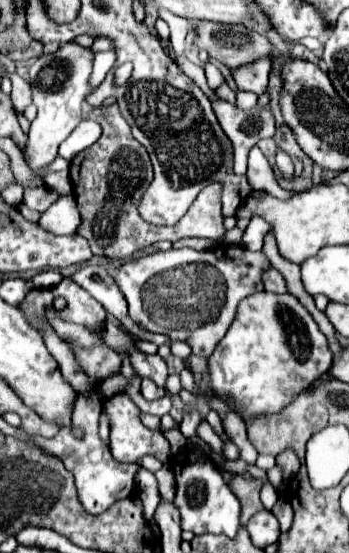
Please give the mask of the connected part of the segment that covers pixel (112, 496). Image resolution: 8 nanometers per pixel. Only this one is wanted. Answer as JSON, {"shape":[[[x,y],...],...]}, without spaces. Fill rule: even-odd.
{"shape":[[[80,393],[76,399],[76,409],[72,413],[72,425],[70,427],[62,427],[62,431],[58,431],[56,437],[46,439],[46,437],[32,437],[32,443],[36,447],[40,447],[42,451],[56,455],[64,461],[64,465],[70,469],[70,473],[76,477],[76,489],[78,489],[78,497],[80,503],[84,505],[84,509],[88,513],[102,513],[106,511],[112,503],[116,503],[118,499],[124,499],[126,495],[130,495],[136,487],[136,473],[140,469],[140,465],[128,465],[128,463],[118,463],[112,459],[108,443],[104,443],[98,435],[98,417],[102,413],[102,401],[98,399],[96,393]],[[74,431],[82,431],[82,437],[76,437]]]}

